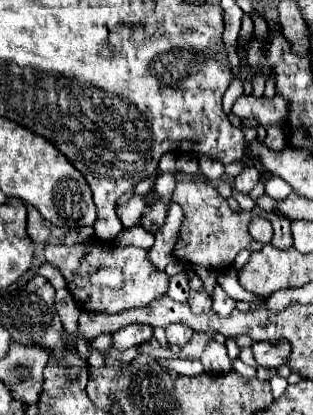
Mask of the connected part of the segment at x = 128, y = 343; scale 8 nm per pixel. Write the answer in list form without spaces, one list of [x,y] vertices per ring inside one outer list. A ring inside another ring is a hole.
[[[131,324],[125,328],[119,328],[113,334],[113,348],[115,350],[127,350],[133,346],[141,346],[153,338],[153,328],[145,324]]]

